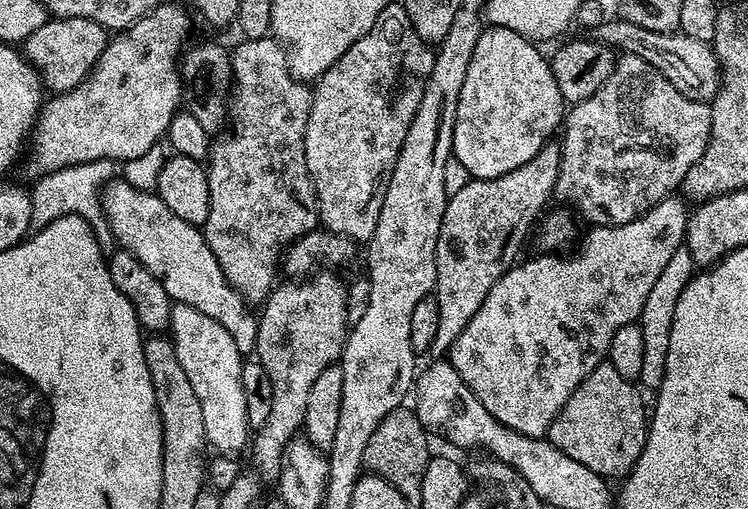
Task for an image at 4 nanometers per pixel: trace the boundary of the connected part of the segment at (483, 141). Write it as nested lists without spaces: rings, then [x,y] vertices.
[[[495,26],[485,27],[478,38],[478,46],[474,46],[474,58],[470,58],[470,67],[466,69],[466,79],[462,81],[462,94],[458,94],[458,114],[454,122],[454,142],[452,143],[452,154],[466,166],[469,177],[474,180],[489,180],[490,178],[502,178],[502,174],[510,174],[510,170],[518,170],[518,166],[526,166],[549,142],[552,136],[561,131],[566,119],[566,105],[562,94],[558,90],[558,82],[554,82],[552,66],[547,55],[539,52],[537,45],[526,37],[519,36],[514,30]]]

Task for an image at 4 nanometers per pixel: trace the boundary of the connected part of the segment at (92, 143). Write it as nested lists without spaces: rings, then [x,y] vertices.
[[[161,2],[154,10],[138,18],[138,22],[117,31],[104,47],[92,73],[81,84],[69,92],[53,95],[53,100],[43,101],[30,133],[30,171],[43,174],[95,160],[125,162],[138,158],[165,139],[170,122],[182,108],[180,57],[189,43],[188,31],[192,28],[189,9],[180,4]]]

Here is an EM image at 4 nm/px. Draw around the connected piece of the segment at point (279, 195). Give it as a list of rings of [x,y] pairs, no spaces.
[[[265,38],[262,40],[245,40],[239,41],[240,45],[231,49],[232,57],[232,90],[230,93],[230,128],[232,132],[225,131],[217,135],[211,141],[208,159],[206,161],[206,171],[208,173],[208,185],[210,186],[210,214],[206,222],[202,225],[202,231],[214,258],[218,258],[218,266],[222,266],[222,274],[226,274],[228,284],[250,306],[263,305],[272,289],[278,283],[278,269],[282,264],[282,253],[299,236],[305,236],[308,232],[313,231],[318,224],[318,213],[320,204],[316,200],[316,191],[314,182],[310,178],[310,170],[306,170],[306,150],[304,149],[304,139],[306,138],[306,122],[310,118],[310,106],[312,105],[312,88],[305,81],[297,80],[288,66],[288,53],[283,44],[275,38]]]

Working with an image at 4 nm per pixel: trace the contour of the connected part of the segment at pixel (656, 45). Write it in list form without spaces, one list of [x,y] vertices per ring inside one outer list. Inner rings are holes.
[[[619,18],[605,19],[602,26],[595,28],[594,36],[617,53],[638,54],[638,58],[650,62],[650,66],[654,66],[654,70],[658,70],[658,74],[667,78],[678,91],[686,94],[686,98],[708,102],[720,91],[720,63],[709,42],[698,42],[698,38],[690,38],[681,31],[645,30],[643,26],[634,26],[634,22]]]

